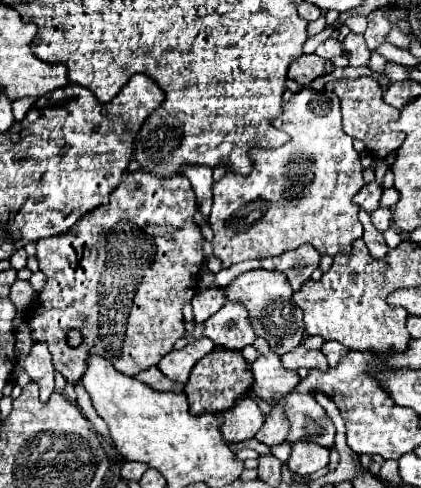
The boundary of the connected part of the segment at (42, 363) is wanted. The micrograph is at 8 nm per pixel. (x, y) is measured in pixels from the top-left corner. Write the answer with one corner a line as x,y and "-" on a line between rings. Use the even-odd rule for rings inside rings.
33,343
27,359
23,361
23,369
27,371
27,375
39,383
41,387
41,401
45,403
49,399
49,395
55,389
53,383
53,363
51,363
51,353
47,349
47,343

